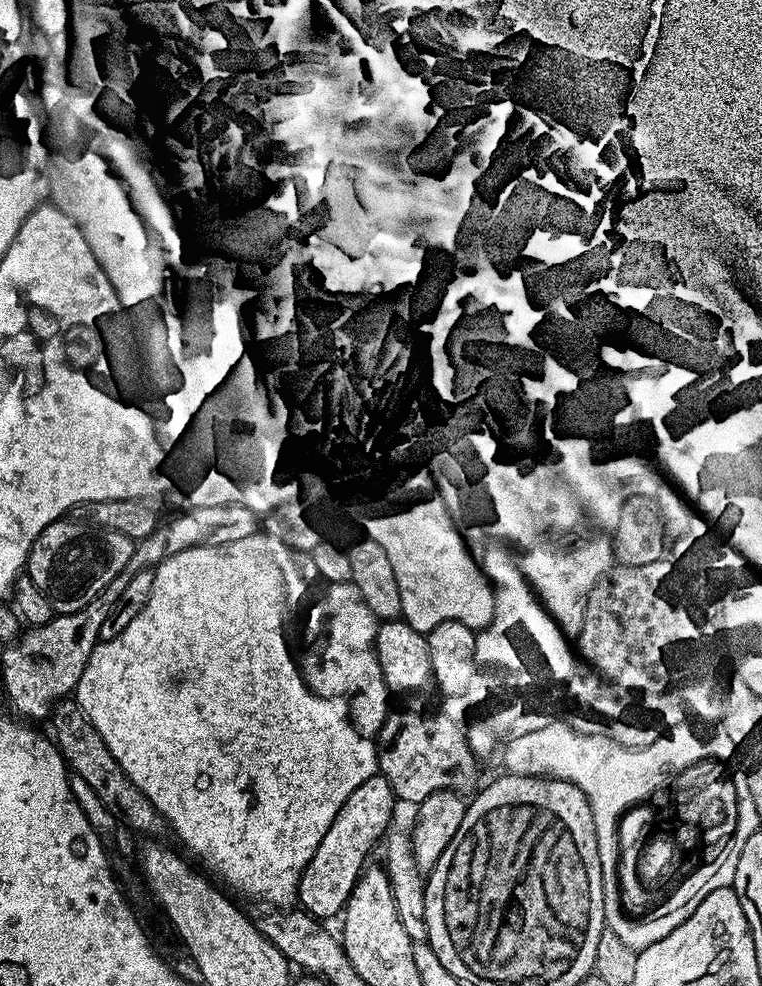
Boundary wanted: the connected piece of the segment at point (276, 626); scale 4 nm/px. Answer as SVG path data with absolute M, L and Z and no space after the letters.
M264 530L255 536L243 536L238 542L226 542L222 546L194 546L190 550L182 550L182 554L174 554L161 561L154 568L154 582L150 586L150 598L146 598L146 606L142 606L142 610L138 610L138 614L130 621L130 626L126 626L126 630L122 630L122 634L118 634L118 638L100 640L94 646L82 676L77 682L74 699L77 706L84 712L85 718L93 724L94 730L102 736L102 741L109 748L110 754L117 759L118 766L129 776L130 782L149 799L157 812L164 816L171 831L174 830L180 835L181 842L217 876L217 878L215 877L217 881L225 880L232 887L231 904L245 914L273 912L276 916L285 915L284 917L287 917L292 914L287 914L287 912L294 911L299 904L302 904L304 879L308 877L308 871L314 862L314 854L318 854L318 846L322 846L322 838L326 838L330 826L334 826L334 818L338 818L338 810L342 810L342 806L346 806L350 794L354 794L354 790L358 790L358 786L362 786L362 782L366 782L366 778L370 778L370 774L374 774L381 767L380 747L384 745L384 735L388 729L388 722L394 715L394 705L384 665L384 629L386 625L374 610L374 606L370 606L370 598L366 598L366 590L360 585L359 579L334 578L322 566L322 562L318 562L315 547L298 544L283 534L271 536L269 532Z

